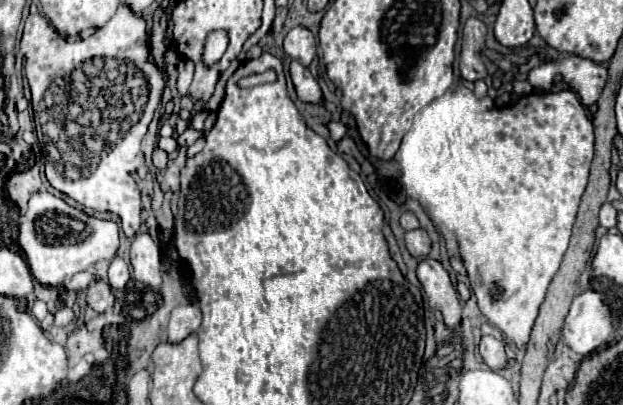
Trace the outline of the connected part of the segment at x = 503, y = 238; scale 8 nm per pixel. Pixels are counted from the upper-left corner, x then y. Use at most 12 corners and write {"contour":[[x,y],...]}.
{"contour":[[571,89],[415,115],[393,159],[519,347],[593,159]]}

